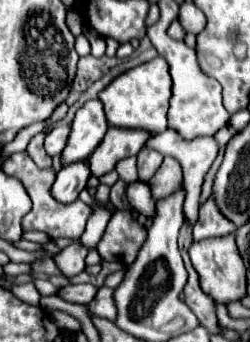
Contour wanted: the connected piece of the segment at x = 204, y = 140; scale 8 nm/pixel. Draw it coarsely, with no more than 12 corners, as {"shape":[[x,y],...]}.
{"shape":[[168,128],[148,146],[184,168],[184,214],[198,218],[202,182],[218,156],[212,136]]}

